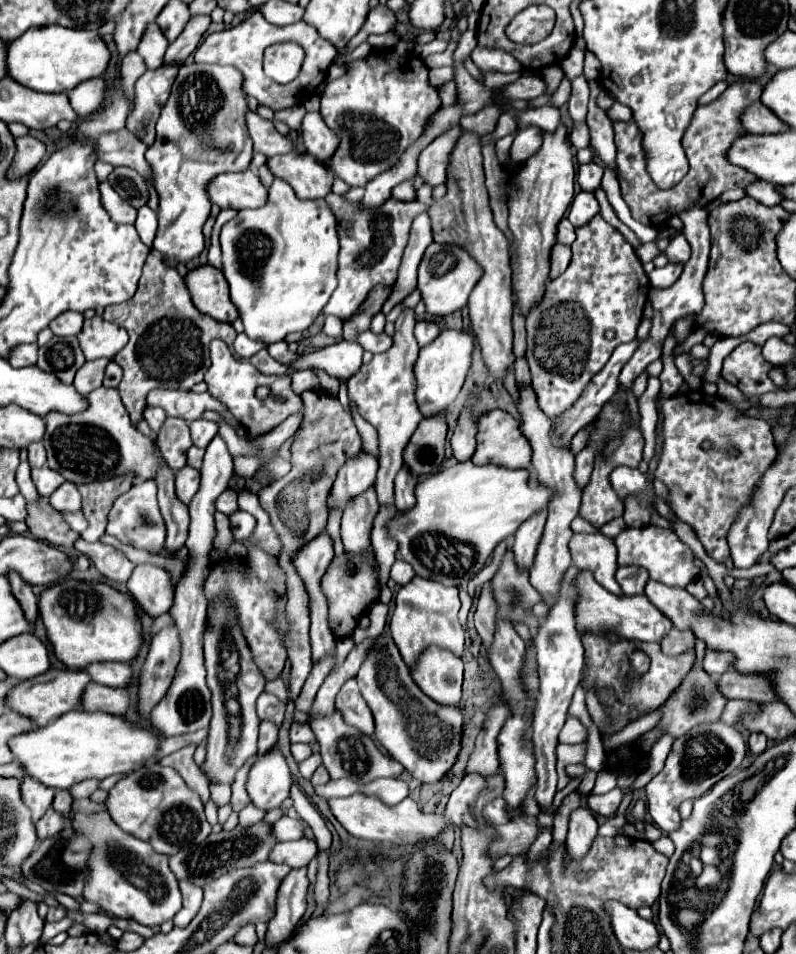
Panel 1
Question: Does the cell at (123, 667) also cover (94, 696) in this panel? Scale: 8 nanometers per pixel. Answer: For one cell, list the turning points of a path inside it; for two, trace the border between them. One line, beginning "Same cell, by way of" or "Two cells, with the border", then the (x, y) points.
Two cells, with the border (92, 681), (115, 688), (128, 687)

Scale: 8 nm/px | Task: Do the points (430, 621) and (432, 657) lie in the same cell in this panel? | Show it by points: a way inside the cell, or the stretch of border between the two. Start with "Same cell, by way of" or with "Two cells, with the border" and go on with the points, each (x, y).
Two cells, with the border (410, 669), (415, 667), (421, 654), (429, 646), (450, 650), (455, 656), (462, 657)

